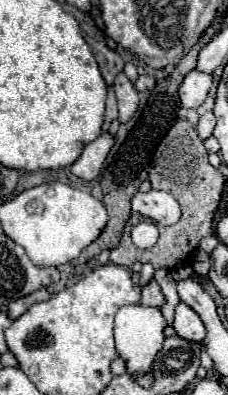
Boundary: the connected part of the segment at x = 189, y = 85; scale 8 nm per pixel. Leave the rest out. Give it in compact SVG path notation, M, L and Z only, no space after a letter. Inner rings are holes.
M199 70L189 72L179 88L181 106L183 108L199 108L205 102L209 88L211 88L211 74L205 74Z

